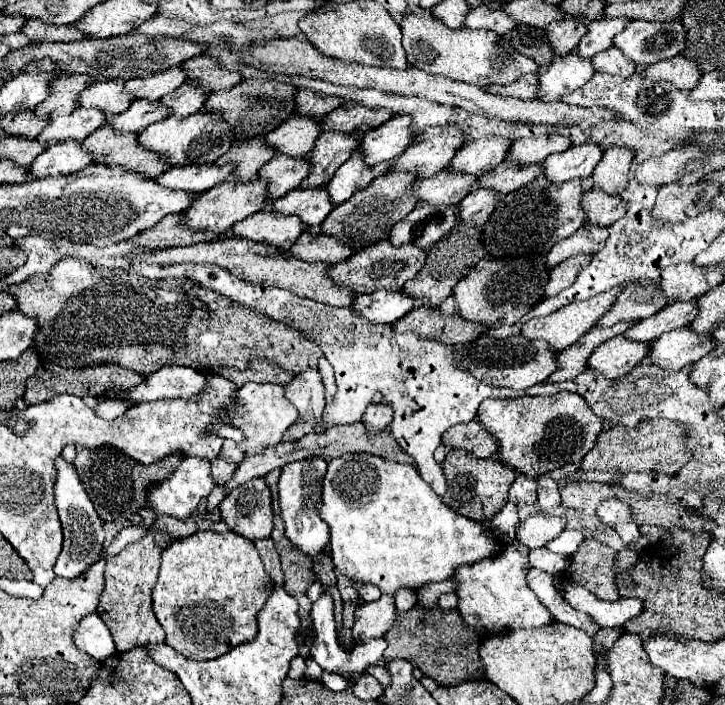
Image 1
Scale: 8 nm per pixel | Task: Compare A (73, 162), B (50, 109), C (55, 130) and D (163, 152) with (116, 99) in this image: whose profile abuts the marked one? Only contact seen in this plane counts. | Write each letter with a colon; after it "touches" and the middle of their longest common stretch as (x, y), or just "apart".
A: apart
B: touches (82, 91)
C: touches (92, 108)
D: apart

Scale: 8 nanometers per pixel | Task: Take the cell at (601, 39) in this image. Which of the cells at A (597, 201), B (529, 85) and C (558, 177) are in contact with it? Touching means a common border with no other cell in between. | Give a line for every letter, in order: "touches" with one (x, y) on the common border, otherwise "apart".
A: apart
B: apart
C: apart

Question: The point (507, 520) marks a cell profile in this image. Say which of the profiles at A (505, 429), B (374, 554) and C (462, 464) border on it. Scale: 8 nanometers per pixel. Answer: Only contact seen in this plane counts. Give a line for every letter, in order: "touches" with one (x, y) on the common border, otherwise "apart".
A: apart
B: touches (495, 534)
C: touches (498, 513)

